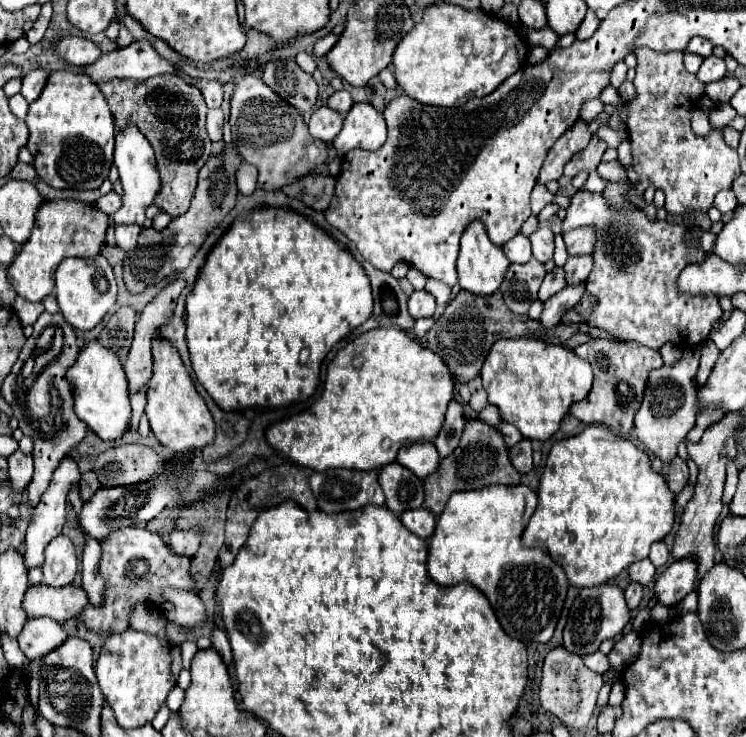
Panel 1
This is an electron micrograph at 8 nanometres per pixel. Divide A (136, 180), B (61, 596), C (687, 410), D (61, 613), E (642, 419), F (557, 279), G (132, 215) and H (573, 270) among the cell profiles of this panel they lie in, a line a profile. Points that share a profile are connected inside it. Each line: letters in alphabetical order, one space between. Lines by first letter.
A G
B D
C E
F
H

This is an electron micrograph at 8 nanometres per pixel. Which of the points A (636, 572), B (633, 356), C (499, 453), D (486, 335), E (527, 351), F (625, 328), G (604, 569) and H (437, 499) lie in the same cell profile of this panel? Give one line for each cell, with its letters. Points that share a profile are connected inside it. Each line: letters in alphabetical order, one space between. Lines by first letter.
A
B
C H
D
E
F
G

